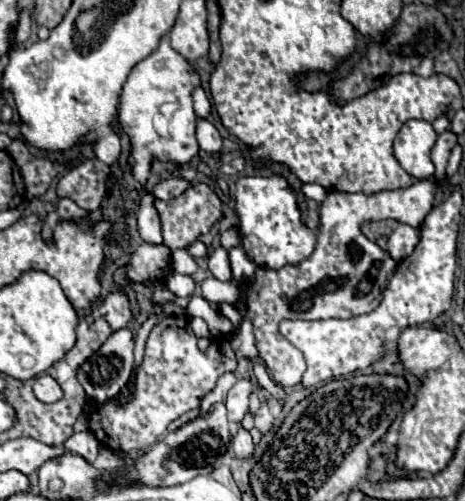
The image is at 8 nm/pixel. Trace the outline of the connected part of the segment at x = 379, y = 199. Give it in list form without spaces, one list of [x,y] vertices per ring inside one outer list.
[[[425,179],[425,181],[415,181],[413,185],[405,189],[381,191],[381,193],[371,193],[371,195],[331,191],[321,207],[321,231],[317,235],[317,247],[313,255],[295,267],[287,265],[279,271],[257,267],[255,277],[243,285],[245,301],[239,305],[239,313],[243,319],[249,319],[253,323],[253,335],[255,335],[255,345],[259,349],[259,357],[265,361],[267,373],[273,377],[275,383],[279,383],[281,387],[295,387],[301,383],[301,377],[305,373],[303,353],[297,347],[293,347],[285,337],[281,337],[277,329],[279,321],[281,319],[331,319],[331,317],[349,319],[349,317],[373,311],[381,303],[383,287],[395,269],[395,261],[389,257],[387,251],[377,247],[377,243],[369,241],[361,233],[361,223],[367,219],[395,219],[412,227],[420,227],[421,221],[433,207],[435,189],[437,185]]]

